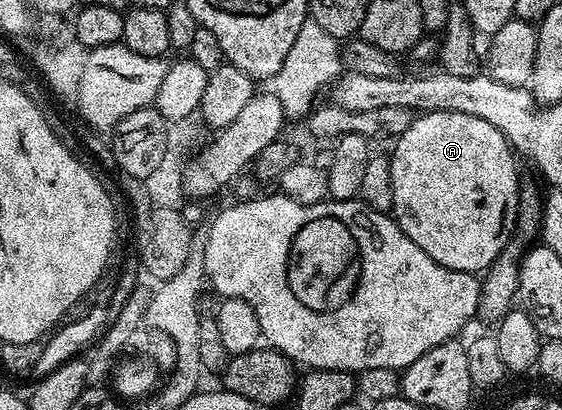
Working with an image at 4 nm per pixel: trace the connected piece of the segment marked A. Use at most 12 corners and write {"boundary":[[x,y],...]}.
{"boundary":[[466,112],[413,117],[390,213],[442,268],[509,245],[517,155]]}

